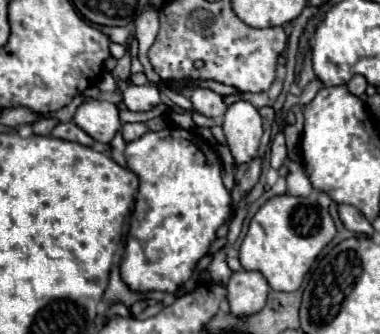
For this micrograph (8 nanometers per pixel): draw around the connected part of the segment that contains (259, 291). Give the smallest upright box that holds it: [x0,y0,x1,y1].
[226,270,270,318]

